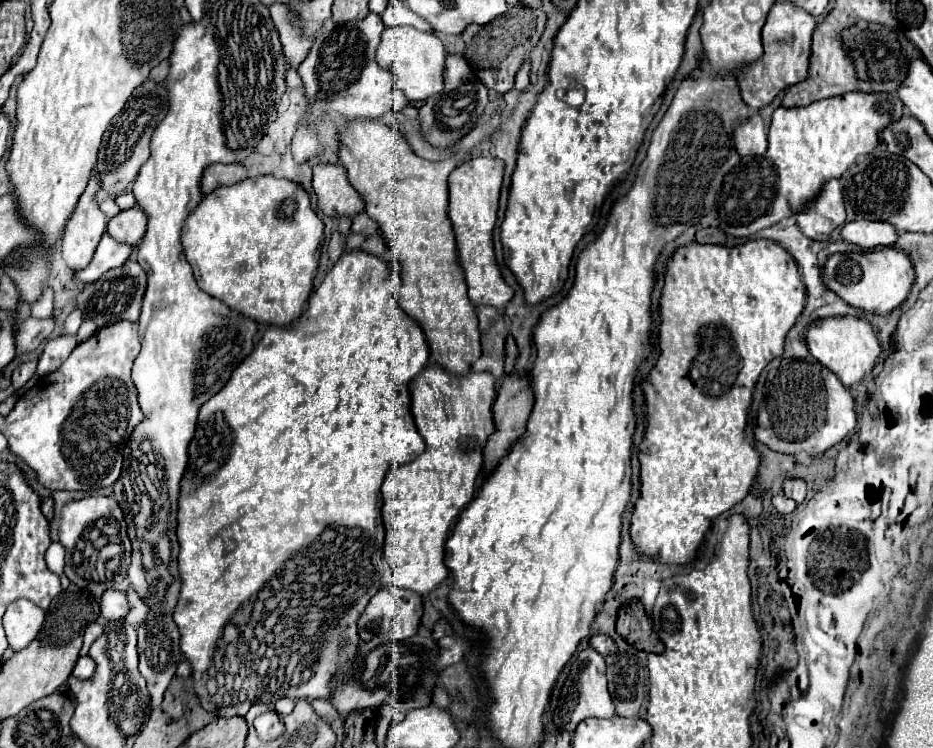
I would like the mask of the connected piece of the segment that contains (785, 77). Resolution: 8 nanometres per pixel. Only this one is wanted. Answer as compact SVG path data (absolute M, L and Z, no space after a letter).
M777 1L771 7L767 21L763 25L763 31L761 31L761 41L763 41L765 51L761 59L741 69L741 79L739 79L741 97L747 103L747 107L751 107L751 111L757 111L769 105L779 91L807 77L809 55L811 55L811 35L813 35L815 25L817 25L815 19L801 7L795 7L793 3Z

